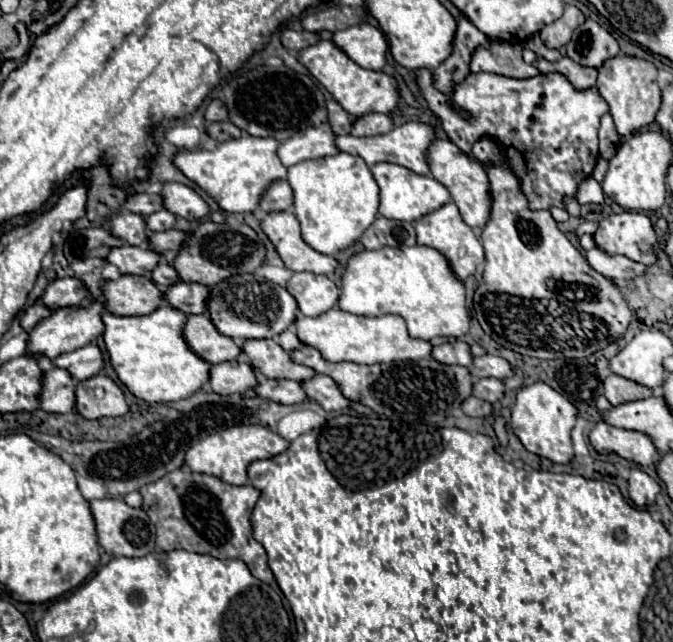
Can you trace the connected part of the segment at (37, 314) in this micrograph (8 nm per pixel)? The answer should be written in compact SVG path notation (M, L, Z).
M36 302L34 306L30 306L30 308L24 310L24 314L22 314L22 328L26 332L30 332L40 320L48 318L50 314L52 314L52 310L44 302Z

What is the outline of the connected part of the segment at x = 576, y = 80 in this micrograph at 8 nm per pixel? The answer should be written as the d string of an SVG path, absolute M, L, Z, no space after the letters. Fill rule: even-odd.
M564 56L558 62L546 62L544 58L540 58L536 66L542 74L562 72L580 90L590 88L590 86L596 86L596 70L594 68L580 68L580 64L576 64L568 56Z

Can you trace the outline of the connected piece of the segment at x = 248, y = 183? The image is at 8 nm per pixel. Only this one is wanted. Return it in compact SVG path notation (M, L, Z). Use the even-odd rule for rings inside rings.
M242 136L222 142L216 150L178 152L174 164L210 196L220 196L220 208L232 212L252 212L258 208L262 194L276 180L286 180L286 166L278 158L280 142L276 138Z

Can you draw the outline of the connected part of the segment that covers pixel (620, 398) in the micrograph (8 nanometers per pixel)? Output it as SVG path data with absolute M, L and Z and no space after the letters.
M610 374L610 376L604 380L604 396L610 400L612 406L620 406L620 404L624 404L624 402L650 398L650 396L652 396L652 390L646 388L646 386L642 386L642 384L632 382L632 380L628 380L628 378Z

